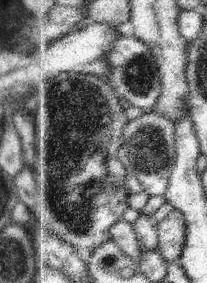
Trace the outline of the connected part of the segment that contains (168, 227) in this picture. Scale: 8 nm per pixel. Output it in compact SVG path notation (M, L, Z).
M172 211L159 226L159 251L172 264L176 263L184 253L189 234L188 220L183 211Z

